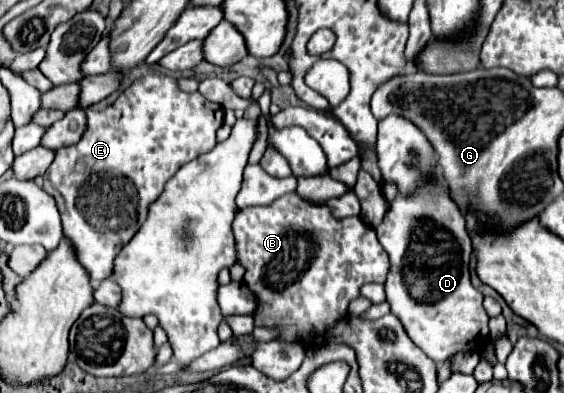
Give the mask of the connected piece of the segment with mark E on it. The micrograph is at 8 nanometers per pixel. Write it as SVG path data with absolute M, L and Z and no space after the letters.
M146 75L134 81L120 97L104 111L86 111L88 129L84 137L56 151L56 159L46 171L44 189L56 199L64 237L76 251L76 259L82 263L90 277L92 289L108 279L114 271L114 259L118 251L136 235L138 227L146 221L148 207L164 191L166 181L188 161L198 159L216 145L216 131L224 123L224 109L210 103L202 93L184 93L178 89L176 79L166 75Z

